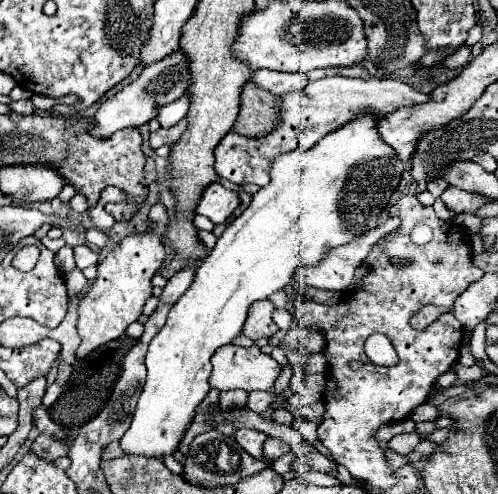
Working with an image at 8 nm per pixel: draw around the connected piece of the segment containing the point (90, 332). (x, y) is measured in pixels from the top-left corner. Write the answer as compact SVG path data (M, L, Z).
M156 202L148 214L148 220L152 222L152 230L124 236L118 242L118 246L114 246L114 250L110 250L106 258L98 264L96 278L90 282L86 294L78 304L78 334L82 338L82 344L76 352L78 358L84 358L98 346L110 340L116 340L118 336L124 334L128 324L140 318L142 306L152 294L150 280L158 272L166 256L166 250L160 238L168 224L168 214L164 204Z

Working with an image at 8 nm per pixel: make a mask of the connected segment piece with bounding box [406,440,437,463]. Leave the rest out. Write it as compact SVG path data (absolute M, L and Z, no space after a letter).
M424 440L420 441L414 450L406 456L410 463L420 461L421 459L430 456L434 453L437 444Z

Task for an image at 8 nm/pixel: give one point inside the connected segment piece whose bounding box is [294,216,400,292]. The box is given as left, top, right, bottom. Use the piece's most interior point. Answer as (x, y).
(335, 273)

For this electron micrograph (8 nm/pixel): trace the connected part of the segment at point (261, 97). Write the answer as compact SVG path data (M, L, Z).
M252 80L244 84L240 96L240 114L236 118L234 130L242 136L264 136L268 134L278 120L278 102L276 96L268 90L260 90Z

